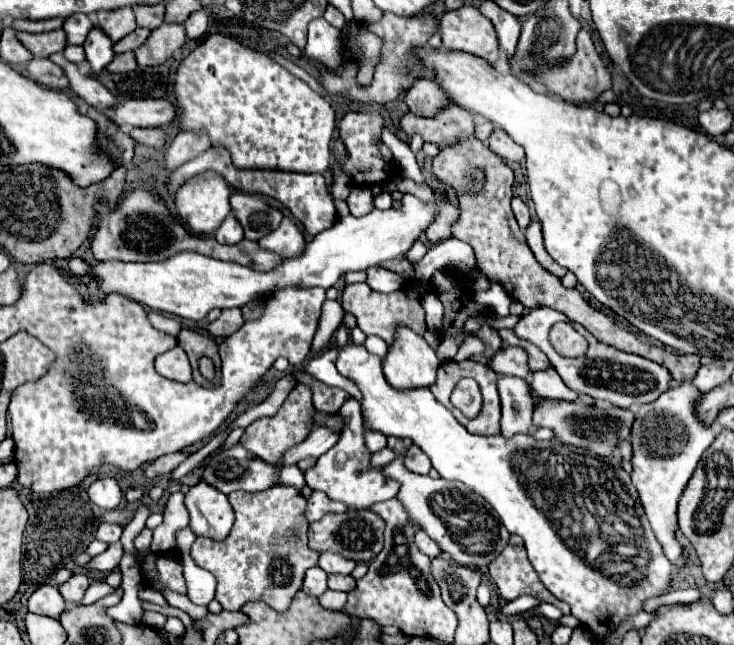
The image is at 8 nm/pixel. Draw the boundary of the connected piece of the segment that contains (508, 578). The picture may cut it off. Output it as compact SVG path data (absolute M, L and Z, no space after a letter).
M511 534L507 546L503 548L503 552L499 554L499 558L495 558L489 564L489 574L493 578L493 582L499 588L499 594L505 600L515 600L517 596L529 594L535 596L543 602L549 602L557 608L561 608L565 614L569 614L569 606L561 600L557 600L539 580L537 572L533 570L523 540L515 534Z

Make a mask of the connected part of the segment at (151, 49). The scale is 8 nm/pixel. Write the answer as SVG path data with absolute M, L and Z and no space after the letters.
M163 24L151 32L147 42L135 50L137 64L145 66L161 66L175 50L185 44L185 28L183 24Z

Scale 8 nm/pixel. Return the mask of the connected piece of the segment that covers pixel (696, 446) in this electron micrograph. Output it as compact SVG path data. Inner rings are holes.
M683 382L681 386L663 392L655 402L641 404L631 426L631 480L639 492L639 500L645 508L645 516L655 532L655 538L663 546L663 554L669 558L675 572L683 570L685 566L683 544L677 540L677 502L691 474L695 472L701 454L717 436L715 430L711 426L705 426L695 414L701 396L703 394L691 382Z

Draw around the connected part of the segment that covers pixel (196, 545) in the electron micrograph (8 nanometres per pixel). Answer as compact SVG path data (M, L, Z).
M275 486L271 490L247 494L247 492L231 492L229 502L235 510L235 524L229 536L221 542L209 538L197 538L191 546L191 558L197 566L209 570L217 578L217 602L225 610L239 610L249 600L267 602L271 608L283 612L291 604L291 598L297 590L301 590L305 570L317 564L319 554L307 546L307 518L305 508L307 500L295 486Z

